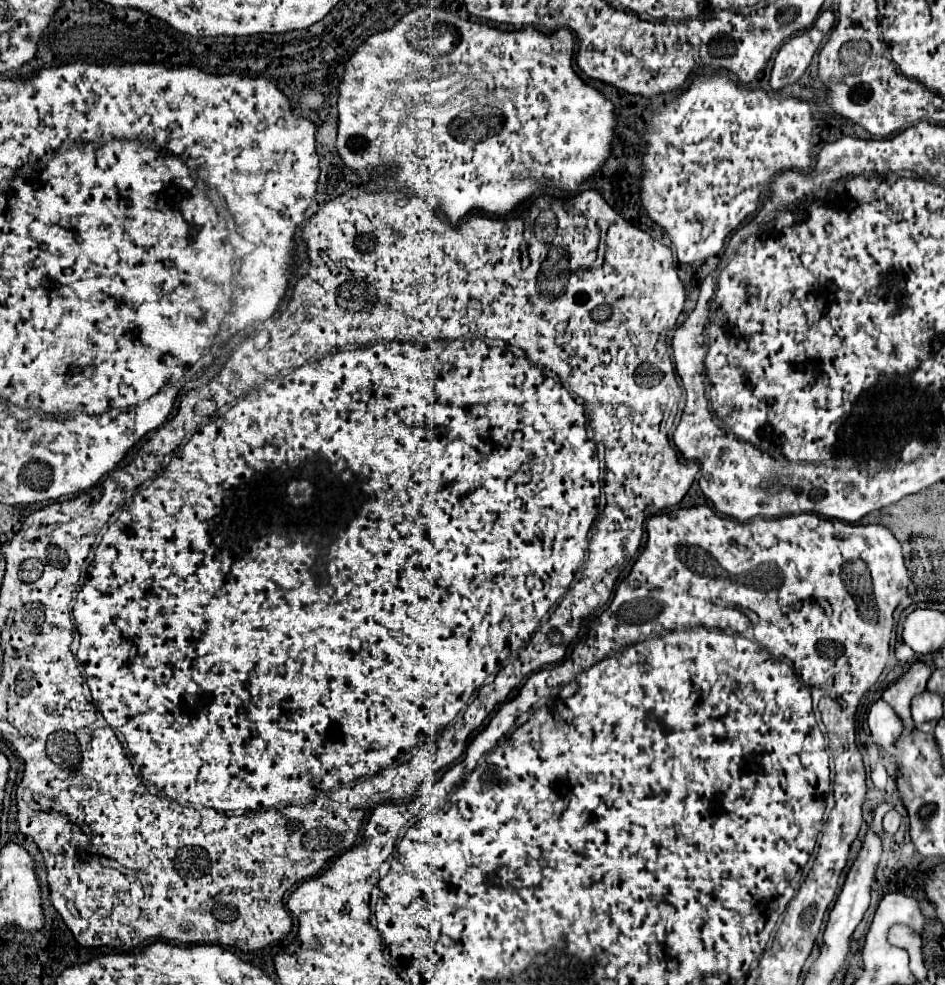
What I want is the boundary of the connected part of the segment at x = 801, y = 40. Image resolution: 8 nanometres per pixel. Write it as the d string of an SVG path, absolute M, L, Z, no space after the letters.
M829 7L819 15L819 19L811 25L811 29L803 31L801 35L791 37L777 53L773 73L771 73L771 87L773 91L783 89L785 85L793 85L805 69L811 65L811 59L815 51L819 49L821 39L827 35L827 31L833 27L835 15Z

